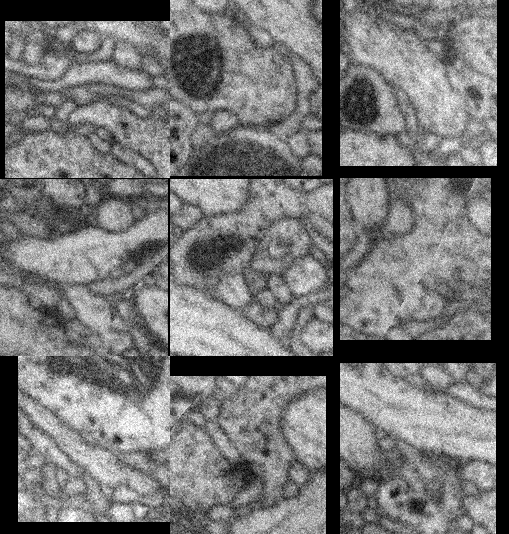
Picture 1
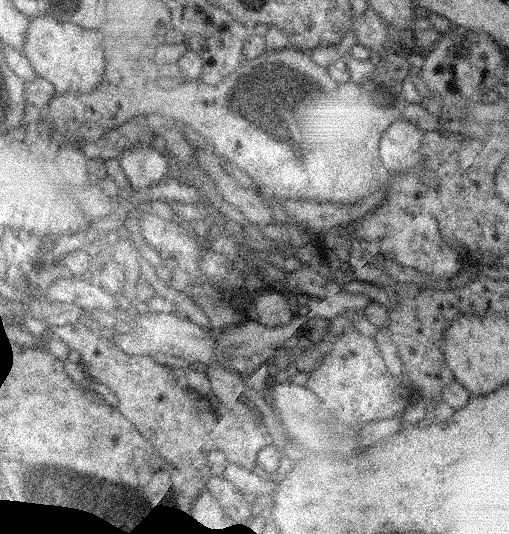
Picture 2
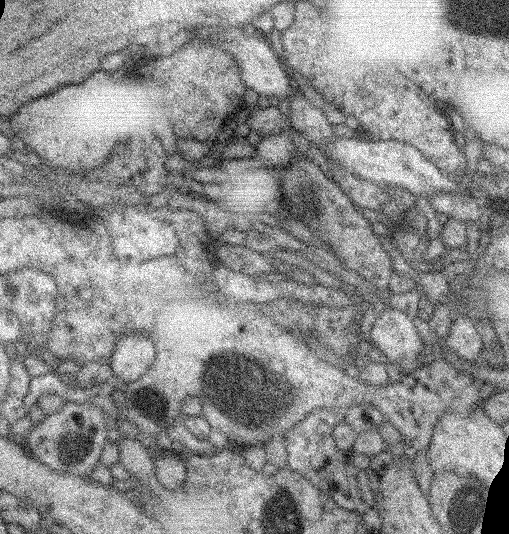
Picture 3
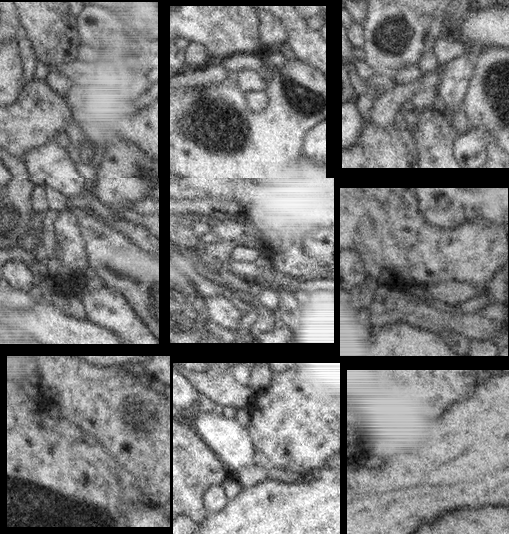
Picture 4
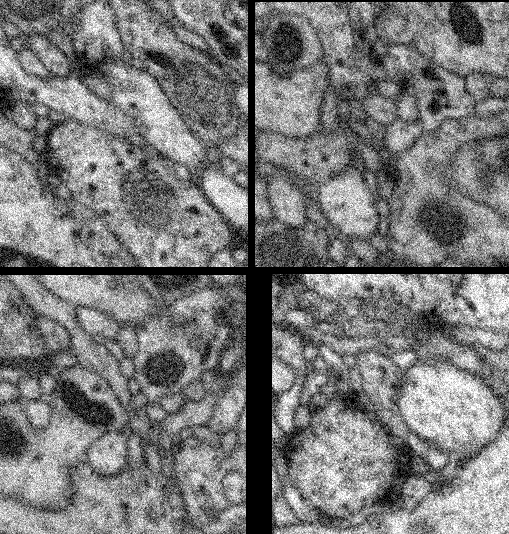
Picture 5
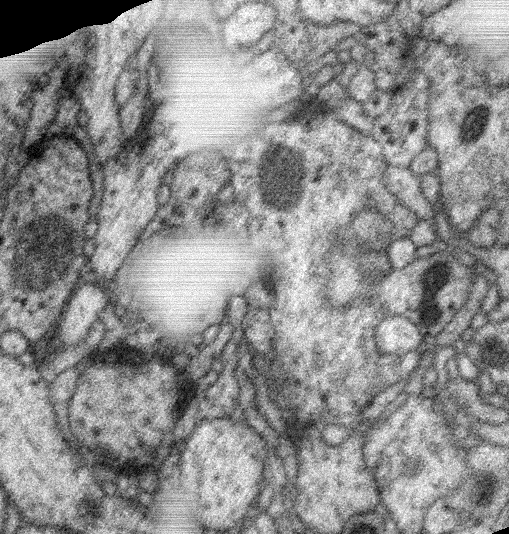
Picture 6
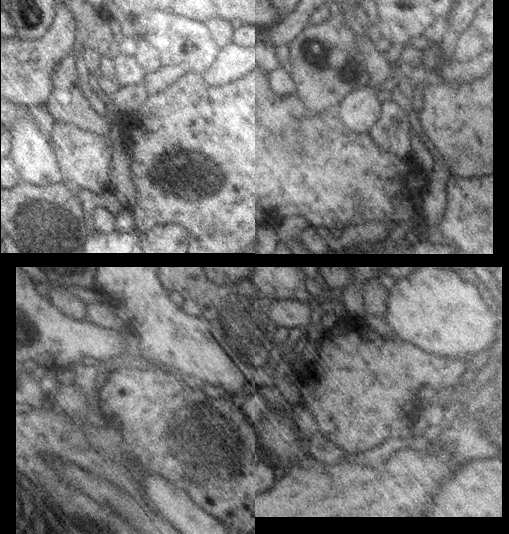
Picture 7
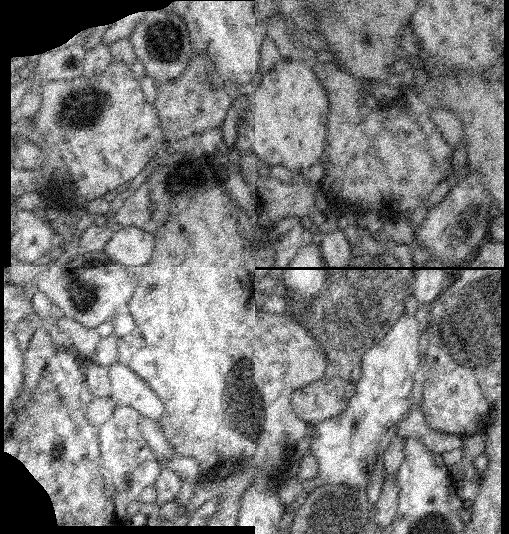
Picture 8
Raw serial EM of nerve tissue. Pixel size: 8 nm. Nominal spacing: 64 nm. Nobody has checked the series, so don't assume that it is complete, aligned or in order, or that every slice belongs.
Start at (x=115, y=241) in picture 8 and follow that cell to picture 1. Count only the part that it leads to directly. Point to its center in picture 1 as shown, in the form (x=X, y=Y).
(x=368, y=192)

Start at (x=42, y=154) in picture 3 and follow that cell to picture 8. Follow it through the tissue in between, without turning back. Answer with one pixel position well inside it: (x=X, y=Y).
(x=284, y=122)

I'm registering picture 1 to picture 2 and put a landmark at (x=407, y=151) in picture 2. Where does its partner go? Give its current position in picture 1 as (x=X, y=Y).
(x=374, y=197)

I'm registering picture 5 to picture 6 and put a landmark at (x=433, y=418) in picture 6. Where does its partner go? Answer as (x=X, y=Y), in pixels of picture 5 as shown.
(x=199, y=451)

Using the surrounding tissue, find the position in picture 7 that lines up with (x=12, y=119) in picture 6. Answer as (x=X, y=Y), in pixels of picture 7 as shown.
(x=70, y=427)

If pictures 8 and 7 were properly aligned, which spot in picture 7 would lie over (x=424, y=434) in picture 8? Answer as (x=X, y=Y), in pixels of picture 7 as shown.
(x=115, y=357)

